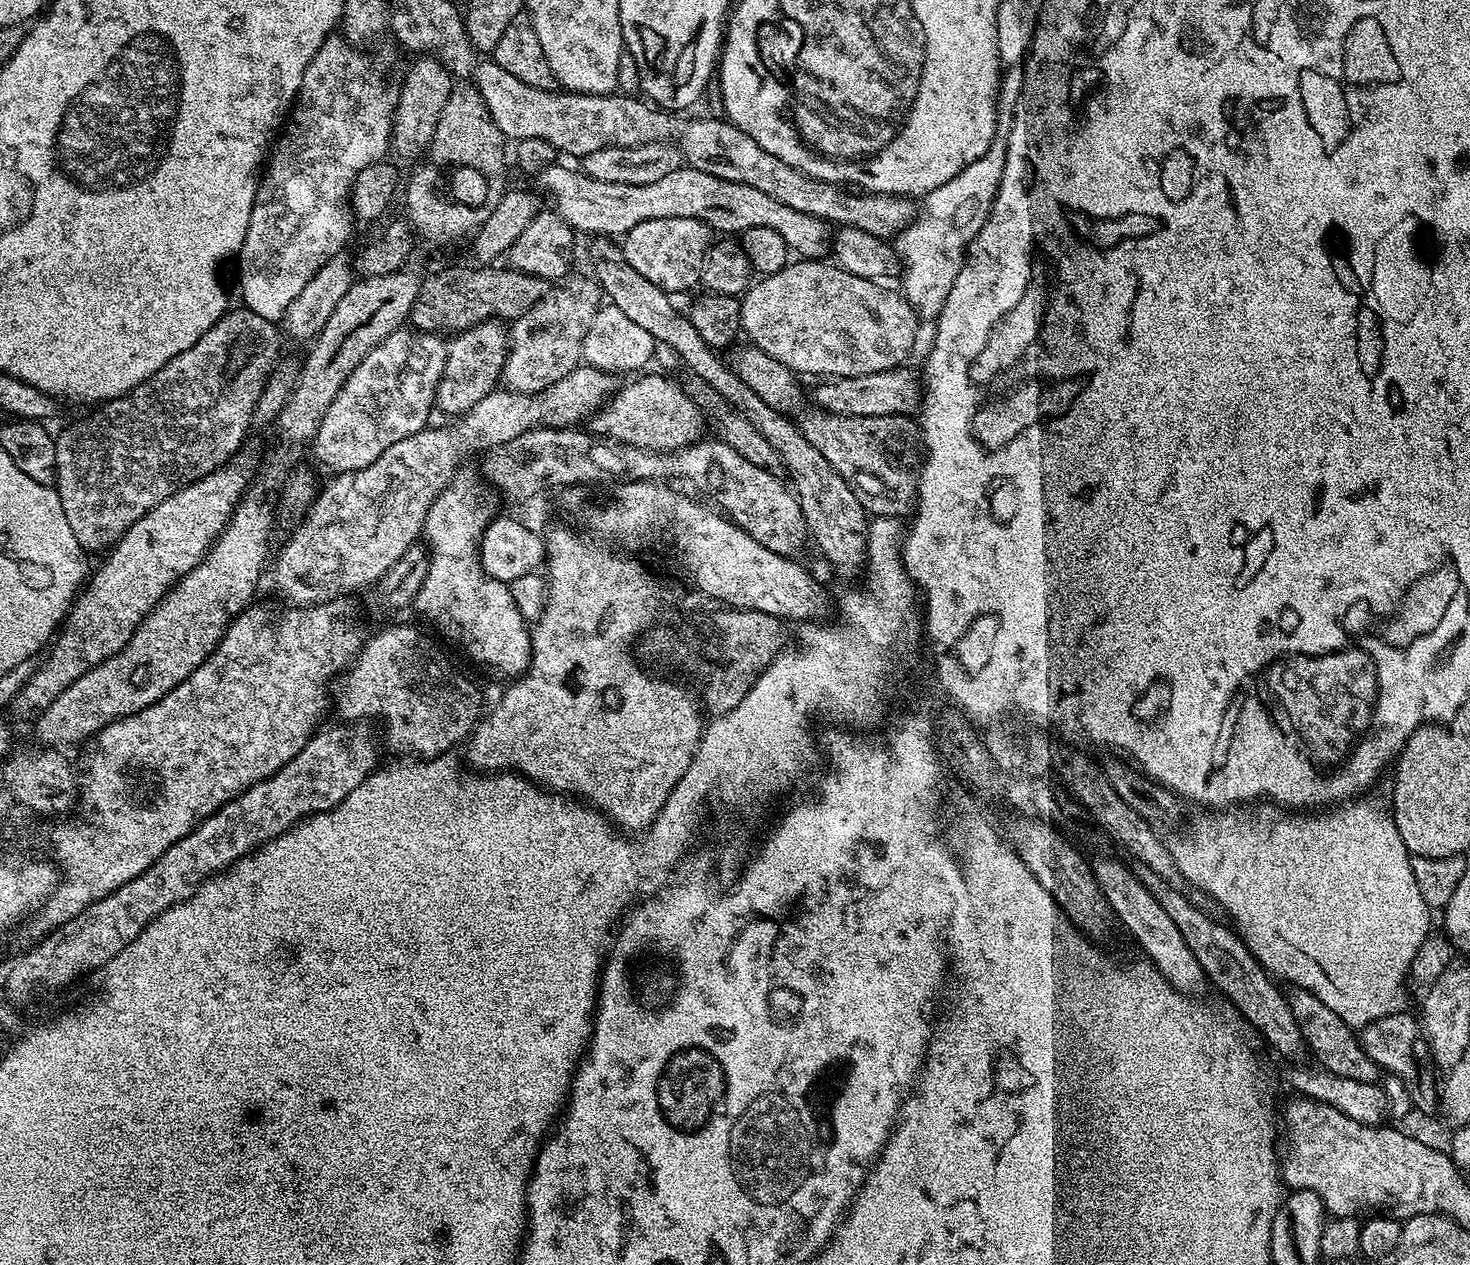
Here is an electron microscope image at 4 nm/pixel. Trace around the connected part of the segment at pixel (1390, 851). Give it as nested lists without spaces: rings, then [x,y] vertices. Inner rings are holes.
[[[1361,794],[1355,798],[1349,798],[1343,802],[1337,803],[1335,806],[1329,807],[1327,810],[1316,810],[1313,816],[1304,816],[1308,814],[1284,814],[1288,816],[1280,816],[1275,820],[1273,813],[1268,810],[1261,811],[1259,815],[1266,822],[1265,824],[1256,824],[1256,832],[1248,832],[1246,842],[1248,844],[1248,852],[1244,855],[1246,858],[1246,867],[1248,867],[1248,876],[1245,880],[1236,880],[1238,886],[1238,894],[1236,895],[1236,901],[1238,902],[1238,911],[1240,916],[1235,923],[1244,927],[1244,931],[1239,931],[1239,937],[1243,940],[1249,951],[1255,954],[1262,954],[1262,963],[1264,968],[1267,969],[1273,977],[1284,975],[1290,983],[1296,984],[1292,986],[1299,986],[1303,991],[1309,992],[1310,995],[1318,997],[1319,1000],[1326,1006],[1330,1006],[1334,1010],[1334,1014],[1338,1014],[1338,1018],[1342,1018],[1342,1022],[1349,1029],[1359,1030],[1365,1028],[1368,1023],[1378,1018],[1384,1018],[1395,1012],[1405,1011],[1406,1005],[1404,1005],[1404,982],[1409,979],[1409,972],[1411,970],[1411,960],[1418,953],[1419,947],[1430,935],[1430,928],[1428,928],[1428,916],[1430,916],[1430,909],[1426,906],[1426,902],[1422,898],[1421,892],[1418,890],[1418,882],[1414,882],[1414,870],[1412,869],[1412,856],[1406,850],[1406,842],[1402,842],[1402,834],[1398,834],[1398,826],[1396,820],[1392,817],[1392,809],[1387,799],[1379,800],[1376,796],[1368,796],[1372,794]]]

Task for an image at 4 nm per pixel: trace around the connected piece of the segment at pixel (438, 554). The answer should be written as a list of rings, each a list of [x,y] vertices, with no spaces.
[[[458,472],[449,482],[447,487],[443,489],[440,495],[434,500],[426,514],[424,528],[422,531],[423,539],[427,540],[426,548],[429,553],[426,578],[423,579],[422,586],[416,599],[413,600],[413,607],[417,610],[446,638],[454,642],[476,665],[484,666],[490,670],[494,670],[504,676],[512,676],[508,678],[516,678],[523,675],[525,669],[528,668],[529,658],[531,656],[531,633],[528,631],[526,622],[517,610],[516,604],[513,602],[512,591],[509,585],[502,583],[500,580],[491,579],[485,575],[484,569],[480,564],[479,549],[480,539],[484,536],[485,530],[489,527],[494,519],[491,506],[484,502],[479,484],[470,477],[464,475],[464,472]]]

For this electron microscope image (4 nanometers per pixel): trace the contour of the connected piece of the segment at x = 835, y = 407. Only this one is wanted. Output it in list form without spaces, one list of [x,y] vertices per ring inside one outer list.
[[[901,366],[878,374],[837,377],[820,385],[814,392],[813,400],[817,407],[826,412],[850,417],[884,417],[913,415],[922,404],[920,374]]]

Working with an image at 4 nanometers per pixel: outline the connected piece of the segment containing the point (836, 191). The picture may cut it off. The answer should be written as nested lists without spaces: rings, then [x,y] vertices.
[[[719,119],[688,120],[681,126],[676,140],[680,143],[683,163],[687,167],[702,170],[702,174],[712,174],[714,178],[722,178],[726,182],[752,186],[754,190],[762,190],[762,194],[770,194],[770,198],[802,214],[817,216],[832,226],[866,230],[866,234],[874,234],[879,240],[891,241],[915,220],[918,211],[915,199],[884,196],[880,192],[861,194],[856,190],[845,190],[839,184],[828,184],[824,180],[810,178],[794,170],[794,166],[786,166],[786,162],[774,158],[774,154],[766,154],[766,150],[762,150],[762,146],[758,146],[758,142],[750,138],[750,134],[729,124],[727,119]]]

